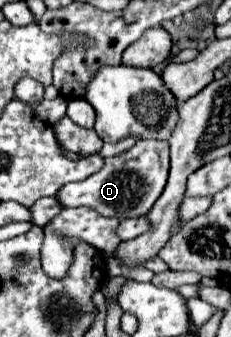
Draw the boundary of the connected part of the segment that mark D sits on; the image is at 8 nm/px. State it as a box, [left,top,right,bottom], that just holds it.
[58,139,170,217]

